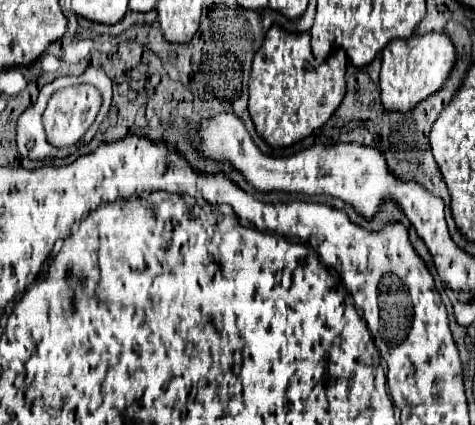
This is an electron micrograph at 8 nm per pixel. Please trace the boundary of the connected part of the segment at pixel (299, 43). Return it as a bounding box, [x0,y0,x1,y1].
[248,26,346,148]

